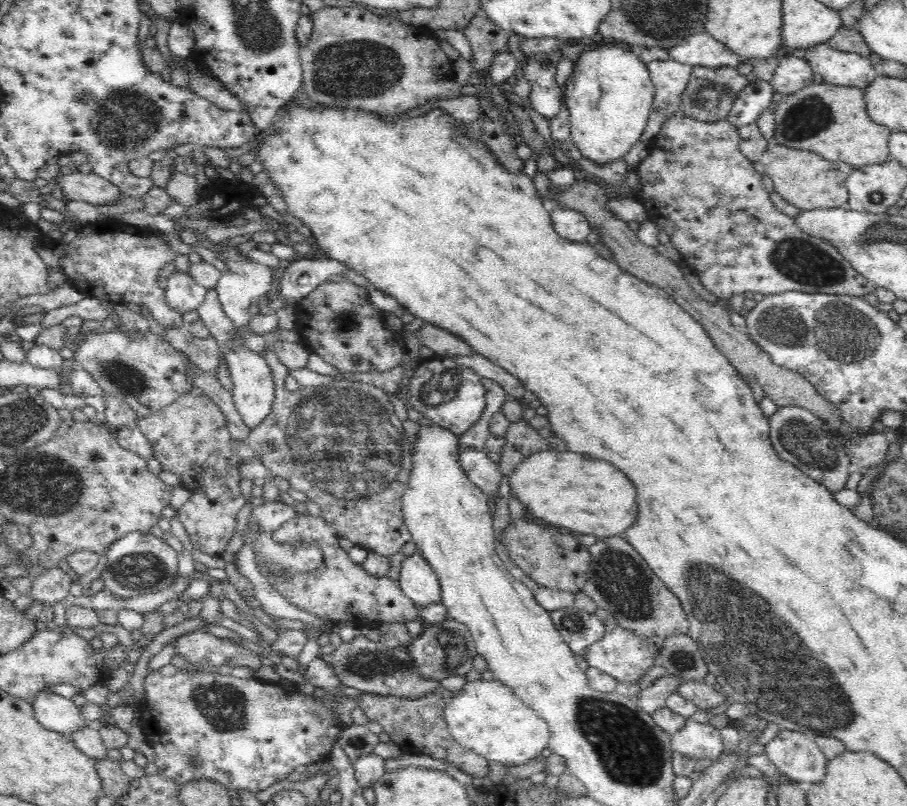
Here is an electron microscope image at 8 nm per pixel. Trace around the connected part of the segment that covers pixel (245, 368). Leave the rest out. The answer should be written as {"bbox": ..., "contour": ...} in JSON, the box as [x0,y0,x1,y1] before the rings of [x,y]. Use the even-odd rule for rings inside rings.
{"bbox":[224,345,276,429],"contour":[[[240,345],[236,351],[224,353],[224,357],[233,382],[231,393],[237,412],[246,426],[254,429],[271,414],[275,402],[276,387],[272,369],[264,357]]]}

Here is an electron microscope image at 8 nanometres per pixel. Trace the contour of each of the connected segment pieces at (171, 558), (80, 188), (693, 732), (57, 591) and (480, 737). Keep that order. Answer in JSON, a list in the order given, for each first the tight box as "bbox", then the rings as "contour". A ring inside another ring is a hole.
[{"bbox":[100,532,179,598],"contour":[[[133,532],[115,540],[104,551],[106,568],[100,573],[104,586],[121,598],[134,598],[139,594],[150,594],[168,588],[178,572],[179,556],[166,543],[152,533]]]},{"bbox":[57,171,121,206],"contour":[[[74,171],[71,174],[58,175],[57,186],[70,201],[82,201],[96,206],[112,204],[120,198],[121,190],[108,180],[94,173]]]},{"bbox":[669,718,724,762],"contour":[[[688,718],[684,728],[669,736],[669,741],[675,752],[697,761],[708,759],[716,762],[724,754],[724,744],[718,729],[691,718]]]},{"bbox":[31,567,72,607],"contour":[[[50,567],[32,580],[31,596],[51,607],[68,596],[71,582],[72,575],[65,567]]]},{"bbox":[444,679,551,768],"contour":[[[498,679],[468,681],[446,703],[444,716],[452,736],[464,749],[508,768],[538,758],[551,735],[548,723]]]}]

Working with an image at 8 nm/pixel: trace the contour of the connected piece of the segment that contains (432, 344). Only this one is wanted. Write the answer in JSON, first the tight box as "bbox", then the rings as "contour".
{"bbox":[416,323,477,357],"contour":[[[424,323],[416,333],[422,346],[432,349],[437,356],[456,357],[477,354],[462,338],[432,323]]]}

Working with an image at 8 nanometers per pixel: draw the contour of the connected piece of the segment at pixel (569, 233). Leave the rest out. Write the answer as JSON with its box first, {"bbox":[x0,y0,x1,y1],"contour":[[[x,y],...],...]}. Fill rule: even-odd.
{"bbox":[550,206,591,242],"contour":[[[551,206],[550,213],[553,227],[562,238],[572,242],[587,242],[591,226],[584,214],[572,209],[557,209],[556,206]]]}

